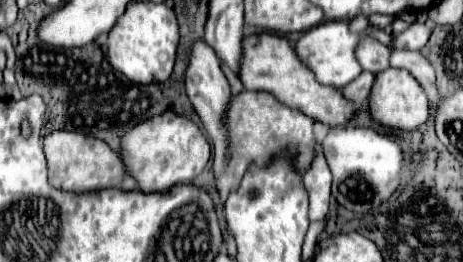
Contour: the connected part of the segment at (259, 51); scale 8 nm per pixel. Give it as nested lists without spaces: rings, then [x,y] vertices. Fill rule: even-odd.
[[[261,34],[261,36],[247,36],[243,40],[243,78],[247,90],[263,90],[277,96],[283,104],[295,106],[297,110],[305,112],[307,116],[327,124],[329,128],[349,126],[355,122],[357,106],[351,104],[343,96],[343,92],[335,86],[321,84],[315,74],[299,60],[295,46],[281,36],[275,34]]]

